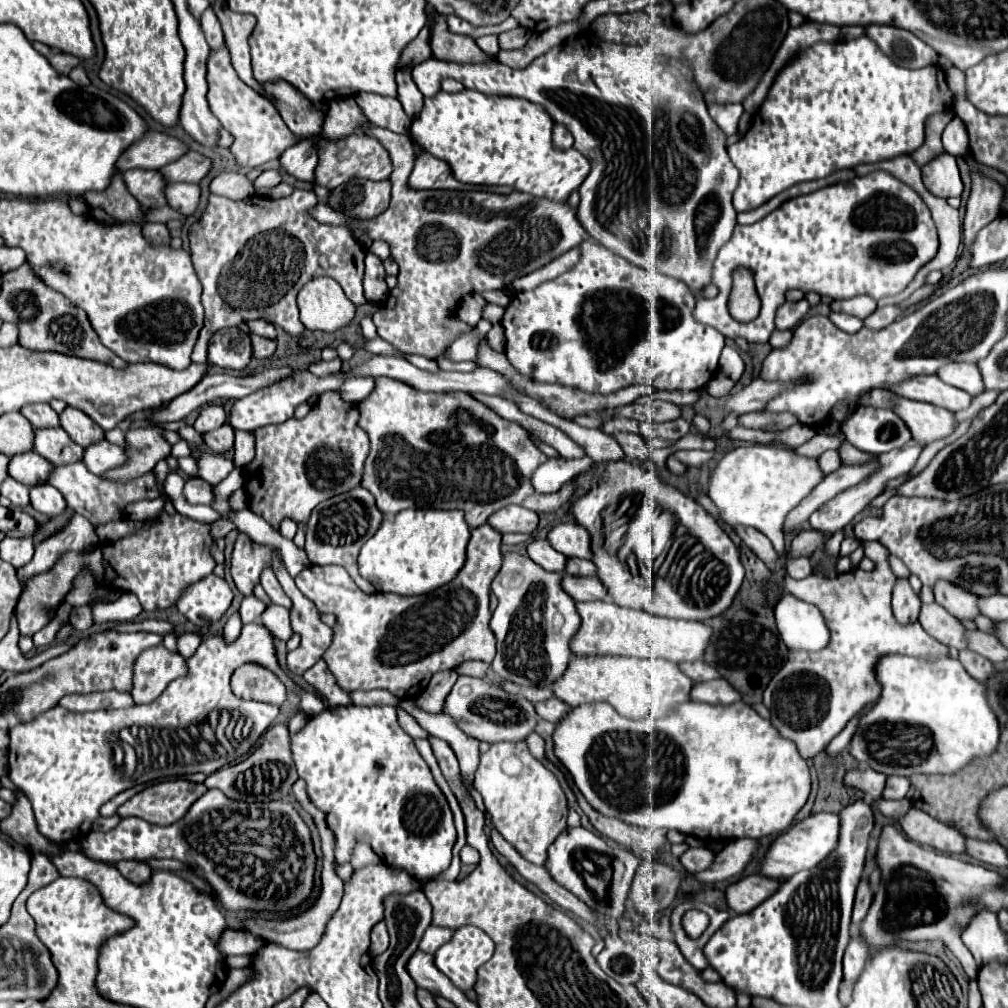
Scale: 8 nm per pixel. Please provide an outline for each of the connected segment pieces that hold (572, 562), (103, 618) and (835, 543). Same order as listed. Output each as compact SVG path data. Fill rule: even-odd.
M570 557L566 561L566 573L570 575L580 575L580 577L590 577L594 575L596 567L592 561L586 561L586 559L576 559L576 557Z
M132 593L120 595L116 601L108 605L96 605L94 607L94 619L96 623L122 623L122 621L134 621L142 613L142 605L138 597Z
M840 529L838 533L834 533L834 535L830 537L830 541L826 543L826 555L828 555L830 559L836 559L836 557L838 557L838 551L840 551L840 543L842 543L842 539L844 539L844 529Z

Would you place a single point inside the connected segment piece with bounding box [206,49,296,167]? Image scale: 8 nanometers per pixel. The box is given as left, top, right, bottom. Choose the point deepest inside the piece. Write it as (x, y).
(260, 135)

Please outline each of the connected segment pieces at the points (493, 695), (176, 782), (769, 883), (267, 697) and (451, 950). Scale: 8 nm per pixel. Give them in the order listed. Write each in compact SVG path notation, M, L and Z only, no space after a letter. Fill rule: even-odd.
M460 675L454 683L450 695L444 701L442 713L454 717L458 729L462 729L468 737L486 741L490 745L500 741L524 741L526 735L534 731L538 721L534 705L522 695L510 695L484 679L474 679L466 675Z
M170 779L146 787L124 805L118 807L118 817L140 817L154 825L172 825L186 815L190 805L200 799L208 787L188 779Z
M746 875L726 887L726 903L734 913L748 913L766 901L776 889L778 881L762 875Z
M246 663L240 665L232 675L232 691L240 699L254 699L280 705L286 699L286 687L276 673L258 665Z
M464 925L456 929L450 943L444 943L436 953L436 967L452 979L452 983L468 991L476 983L476 971L494 953L494 941L478 927Z

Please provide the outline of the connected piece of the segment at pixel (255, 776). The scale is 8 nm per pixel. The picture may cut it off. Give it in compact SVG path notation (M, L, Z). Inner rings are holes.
M286 723L272 725L258 745L258 749L252 751L244 761L238 765L226 765L212 775L206 777L206 785L212 789L220 789L226 793L226 797L236 801L278 801L290 793L290 787L298 779L294 761L290 757L290 733Z

